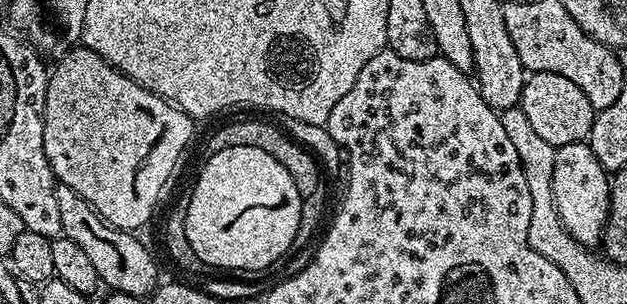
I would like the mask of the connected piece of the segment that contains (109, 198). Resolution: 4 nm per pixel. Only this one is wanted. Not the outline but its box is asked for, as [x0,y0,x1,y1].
[43,48,196,231]

